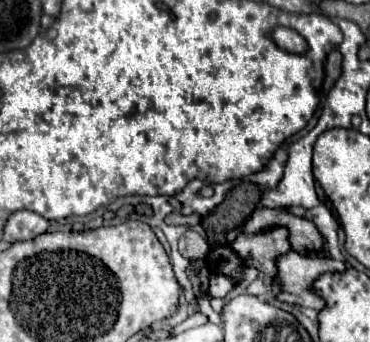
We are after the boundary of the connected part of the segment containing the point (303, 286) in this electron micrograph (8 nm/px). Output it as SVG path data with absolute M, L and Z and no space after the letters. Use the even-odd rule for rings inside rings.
M295 251L277 257L275 263L277 263L277 275L271 279L271 285L275 287L275 297L285 303L313 307L317 311L325 303L321 297L313 295L311 291L313 279L317 279L317 275L325 271L345 271L345 263L341 261L335 261L331 257L325 259L303 257Z

